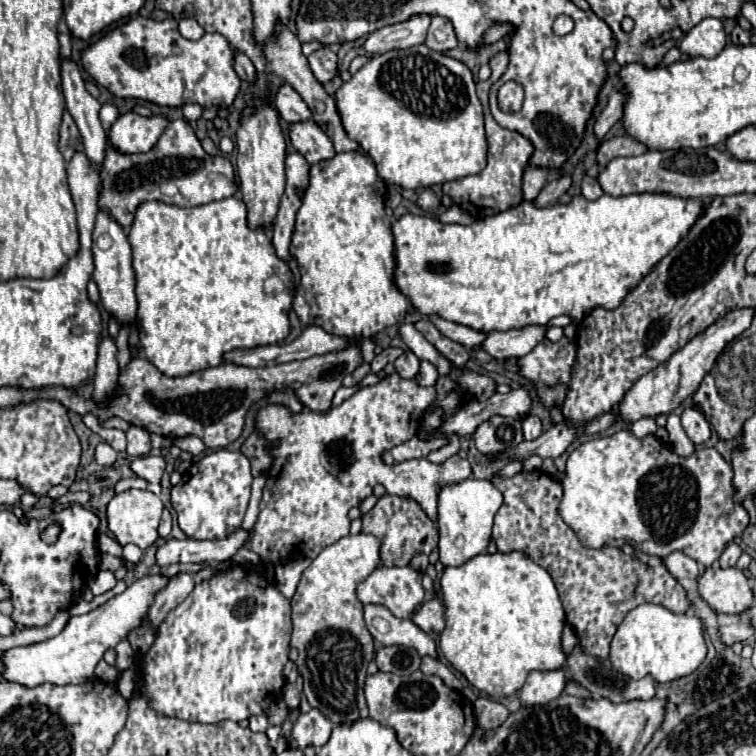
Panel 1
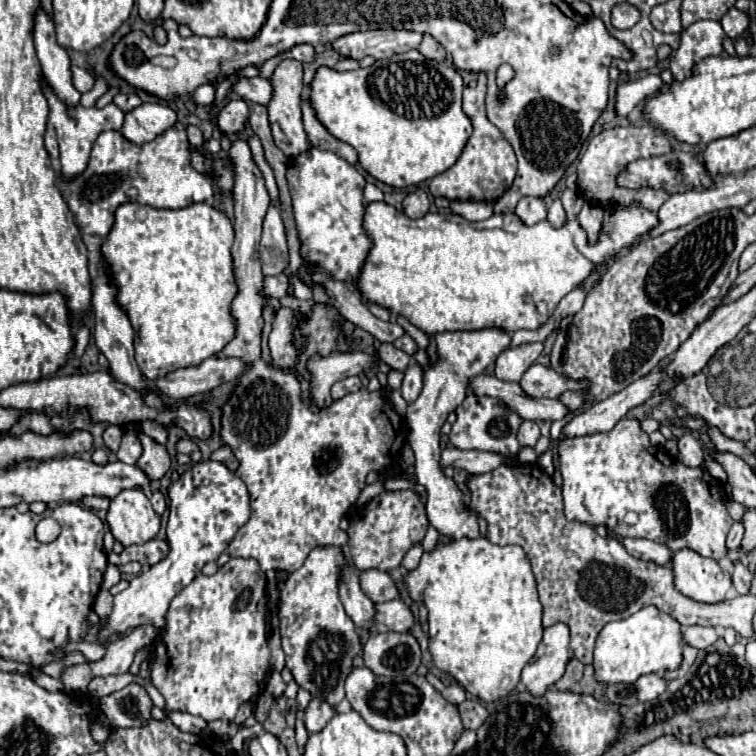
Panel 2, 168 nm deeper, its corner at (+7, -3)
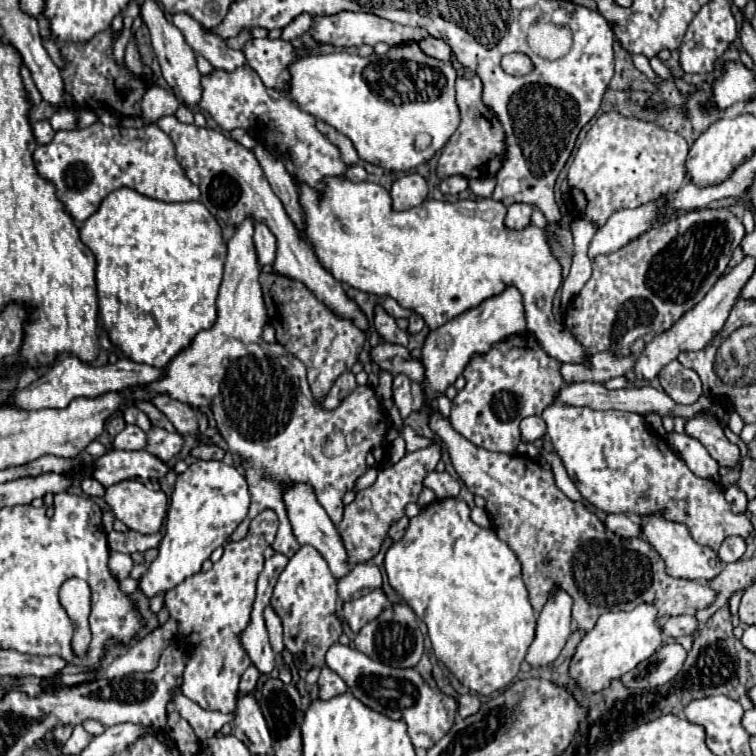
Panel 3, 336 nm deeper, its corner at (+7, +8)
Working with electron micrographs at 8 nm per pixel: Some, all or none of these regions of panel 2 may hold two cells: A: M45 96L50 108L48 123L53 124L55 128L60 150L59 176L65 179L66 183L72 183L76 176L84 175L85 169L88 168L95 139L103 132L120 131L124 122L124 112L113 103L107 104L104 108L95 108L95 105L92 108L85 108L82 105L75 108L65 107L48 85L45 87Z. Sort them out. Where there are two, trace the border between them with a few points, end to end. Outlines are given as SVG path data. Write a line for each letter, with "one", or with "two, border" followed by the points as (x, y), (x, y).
A: one

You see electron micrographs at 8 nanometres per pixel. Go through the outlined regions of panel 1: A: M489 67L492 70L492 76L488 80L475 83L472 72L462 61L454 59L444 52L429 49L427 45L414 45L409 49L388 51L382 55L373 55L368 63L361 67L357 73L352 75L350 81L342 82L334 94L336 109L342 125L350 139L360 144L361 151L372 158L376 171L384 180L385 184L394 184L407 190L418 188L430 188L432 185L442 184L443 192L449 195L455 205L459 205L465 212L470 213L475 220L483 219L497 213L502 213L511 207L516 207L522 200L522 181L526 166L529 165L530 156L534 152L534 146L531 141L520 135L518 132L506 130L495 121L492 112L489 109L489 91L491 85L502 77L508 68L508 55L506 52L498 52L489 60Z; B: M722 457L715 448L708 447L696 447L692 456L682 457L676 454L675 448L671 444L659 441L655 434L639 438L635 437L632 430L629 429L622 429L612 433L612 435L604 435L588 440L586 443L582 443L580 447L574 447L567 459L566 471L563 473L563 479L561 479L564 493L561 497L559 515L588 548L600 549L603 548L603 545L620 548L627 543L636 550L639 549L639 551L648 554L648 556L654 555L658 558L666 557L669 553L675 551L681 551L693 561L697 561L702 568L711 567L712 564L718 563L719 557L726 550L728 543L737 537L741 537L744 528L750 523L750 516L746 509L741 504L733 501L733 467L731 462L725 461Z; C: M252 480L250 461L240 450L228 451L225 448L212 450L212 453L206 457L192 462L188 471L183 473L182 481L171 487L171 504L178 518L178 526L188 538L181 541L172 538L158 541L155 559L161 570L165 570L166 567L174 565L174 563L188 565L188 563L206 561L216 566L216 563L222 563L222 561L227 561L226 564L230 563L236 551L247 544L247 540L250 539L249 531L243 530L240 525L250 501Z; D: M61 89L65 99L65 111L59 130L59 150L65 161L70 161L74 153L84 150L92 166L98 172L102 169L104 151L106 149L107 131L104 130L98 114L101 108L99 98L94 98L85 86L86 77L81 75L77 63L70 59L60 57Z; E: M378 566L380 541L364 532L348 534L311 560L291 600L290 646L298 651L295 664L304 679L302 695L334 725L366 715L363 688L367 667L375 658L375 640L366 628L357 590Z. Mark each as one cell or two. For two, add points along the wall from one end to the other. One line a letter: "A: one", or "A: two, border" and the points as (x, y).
A: two, border (476, 83), (474, 87), (482, 108), (487, 144), (485, 165), (474, 174), (442, 184)
B: one
C: two, border (239, 528), (234, 529), (223, 538), (188, 538)
D: two, border (66, 109), (79, 131), (83, 149)
E: one

